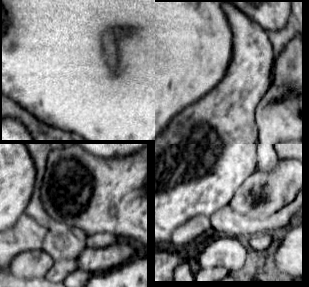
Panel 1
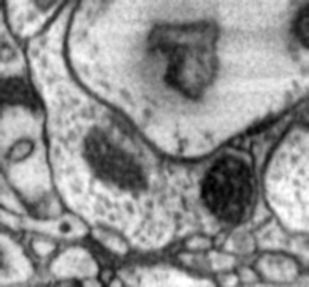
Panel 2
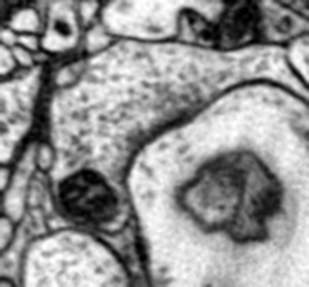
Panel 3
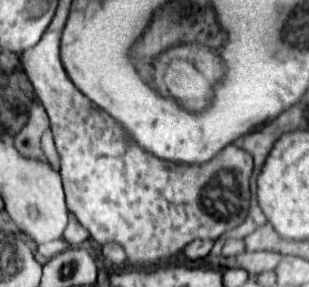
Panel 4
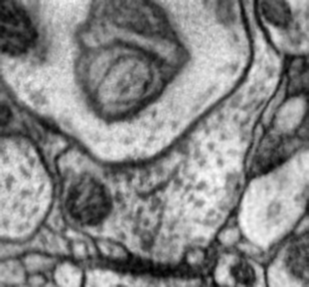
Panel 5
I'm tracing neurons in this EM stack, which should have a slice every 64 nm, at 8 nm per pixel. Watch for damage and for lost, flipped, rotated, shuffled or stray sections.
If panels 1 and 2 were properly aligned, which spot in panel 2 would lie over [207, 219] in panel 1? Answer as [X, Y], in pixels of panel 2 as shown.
[93, 225]

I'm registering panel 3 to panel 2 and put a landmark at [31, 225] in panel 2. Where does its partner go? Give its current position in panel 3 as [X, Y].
[112, 2]

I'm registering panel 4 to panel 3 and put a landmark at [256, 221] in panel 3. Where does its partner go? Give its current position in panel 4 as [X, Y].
[200, 24]

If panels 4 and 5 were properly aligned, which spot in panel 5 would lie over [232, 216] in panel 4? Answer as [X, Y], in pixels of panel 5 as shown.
[76, 216]

